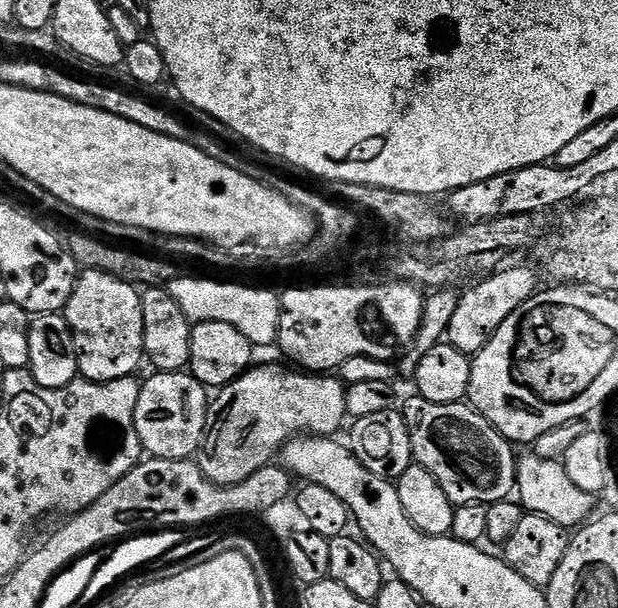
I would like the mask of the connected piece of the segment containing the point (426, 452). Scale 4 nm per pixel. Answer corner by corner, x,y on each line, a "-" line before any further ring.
411,396
400,413
408,424
415,463
436,476
453,506
505,502
515,493
518,481
515,447
473,406
465,401
436,404

